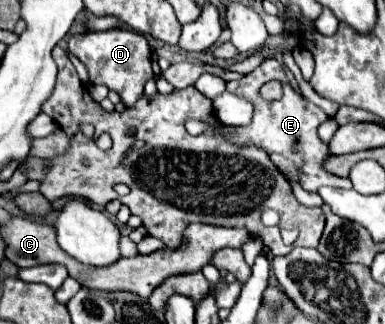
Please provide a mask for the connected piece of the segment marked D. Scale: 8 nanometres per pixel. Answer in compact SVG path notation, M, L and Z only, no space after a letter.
M104 30L72 36L68 42L70 54L74 54L88 70L90 84L104 84L118 92L126 106L134 106L144 92L144 84L154 78L150 62L150 46L140 32L132 30Z

